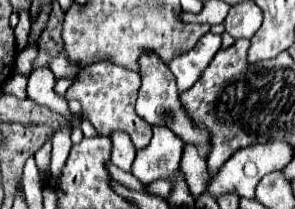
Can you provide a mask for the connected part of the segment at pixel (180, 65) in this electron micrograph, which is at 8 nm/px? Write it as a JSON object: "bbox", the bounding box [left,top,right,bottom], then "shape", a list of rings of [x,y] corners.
{"bbox":[168,32,221,92],"shape":[[[209,32],[197,42],[197,46],[191,52],[175,58],[168,64],[169,69],[177,78],[179,92],[189,90],[199,80],[201,72],[207,68],[207,64],[219,52],[219,48],[221,48],[221,36]]]}

